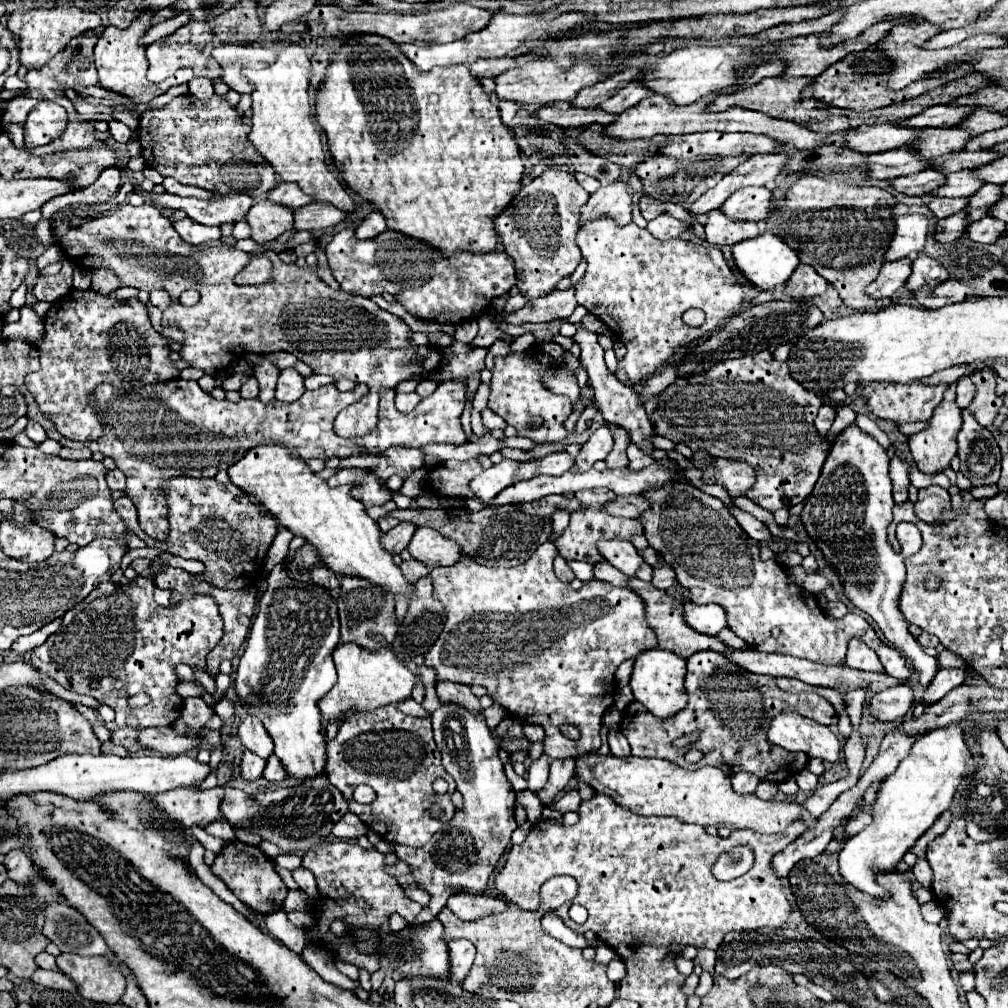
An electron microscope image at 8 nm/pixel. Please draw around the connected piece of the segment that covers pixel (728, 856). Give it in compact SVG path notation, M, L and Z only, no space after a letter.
M736 846L730 852L722 852L722 856L714 862L714 878L728 882L738 876L744 876L754 864L754 852L746 846Z

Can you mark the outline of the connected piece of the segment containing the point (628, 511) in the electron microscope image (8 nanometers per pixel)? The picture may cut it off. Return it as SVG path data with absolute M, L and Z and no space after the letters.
M618 496L606 504L606 512L612 516L626 516L626 518L640 518L644 510L648 510L650 504L642 496Z

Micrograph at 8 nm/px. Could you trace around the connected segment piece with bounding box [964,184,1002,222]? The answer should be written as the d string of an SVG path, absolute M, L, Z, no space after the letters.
M982 184L982 188L978 192L974 192L972 198L968 198L968 204L964 208L966 216L970 216L970 222L980 220L984 216L988 216L988 208L992 204L996 204L1002 198L1000 194L1000 186L998 184Z

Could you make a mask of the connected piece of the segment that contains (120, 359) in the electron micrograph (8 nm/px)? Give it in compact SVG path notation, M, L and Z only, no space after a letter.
M72 288L70 294L66 294L50 306L48 314L44 316L44 324L46 332L42 342L38 344L42 368L26 376L26 388L34 396L34 402L38 404L40 412L54 422L54 426L64 438L88 442L98 440L102 436L102 426L94 412L96 404L90 398L90 392L94 392L98 384L106 382L112 386L144 386L152 382L174 380L180 374L180 370L170 360L170 338L158 334L152 328L148 308L138 298L120 300L114 294L104 296L94 290L82 292Z

